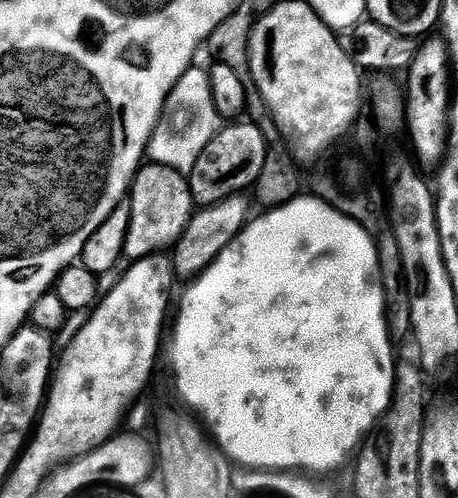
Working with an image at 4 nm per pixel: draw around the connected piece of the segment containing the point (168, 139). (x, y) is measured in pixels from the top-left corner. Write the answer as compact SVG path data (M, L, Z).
M193 65L168 94L168 99L164 103L164 111L160 114L155 129L152 130L152 139L148 142L146 152L147 158L151 162L185 173L190 173L195 169L198 157L204 152L204 147L197 142L197 135L193 134L193 130L195 130L198 109L204 103L209 107L216 107L212 92L212 80L205 68L203 71L199 65Z

